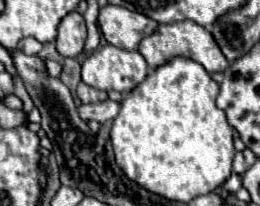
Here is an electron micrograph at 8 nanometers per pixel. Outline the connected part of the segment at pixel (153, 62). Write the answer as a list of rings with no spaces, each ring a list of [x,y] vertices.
[[[179,21],[179,23],[171,23],[171,25],[159,25],[159,31],[155,31],[153,35],[149,35],[141,41],[139,53],[145,57],[151,71],[165,65],[173,57],[185,57],[185,59],[197,61],[205,67],[207,73],[223,73],[229,67],[229,61],[221,53],[219,45],[211,37],[211,33],[205,27],[195,25],[193,21]]]

